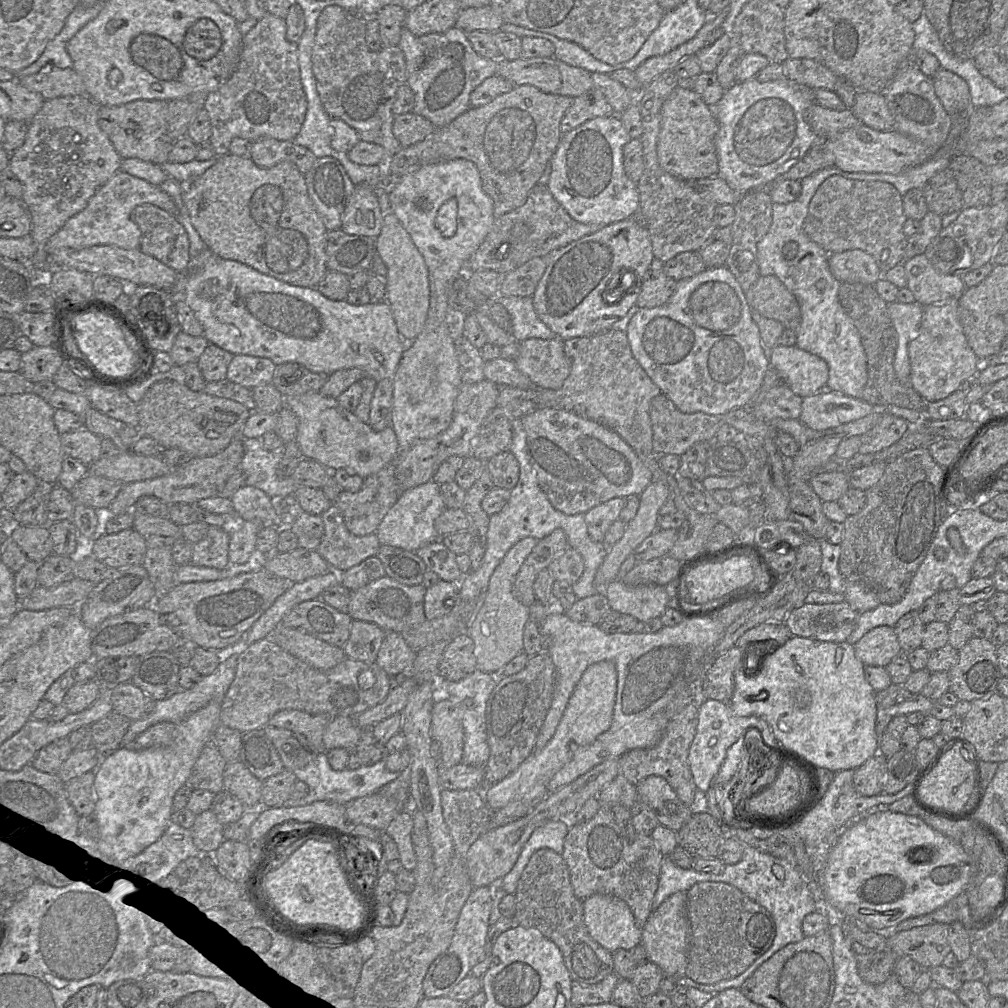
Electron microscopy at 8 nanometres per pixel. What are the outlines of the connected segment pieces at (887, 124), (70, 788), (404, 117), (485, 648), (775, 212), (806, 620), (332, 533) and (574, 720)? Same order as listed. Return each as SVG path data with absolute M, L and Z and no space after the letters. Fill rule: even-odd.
M858 91L851 110L860 123L872 129L894 131L894 117L882 93Z
M88 771L65 783L70 804L78 815L91 815L95 809L94 773Z
M411 111L395 115L393 134L401 147L410 146L424 140L435 131L435 126L423 116Z
M526 537L509 549L491 575L483 594L482 604L466 630L466 634L473 641L476 668L482 672L496 674L515 656L523 652L523 631L531 615L528 607L513 596L512 587L517 573L537 541L533 537Z
M947 139L934 157L899 174L844 172L835 166L824 168L800 181L802 189L796 200L786 204L772 204L771 226L757 244L759 273L760 276L776 276L796 297L801 310L801 322L795 331L796 346L826 361L829 368L829 378L826 385L828 389L860 398L860 393L868 378L867 357L857 328L839 302L840 282L830 271L829 254L813 242L803 230L812 197L818 187L831 176L841 176L851 180L887 182L892 184L903 197L910 189L922 189L930 178L949 168L950 160L955 154L958 154L955 143L948 142Z
M845 600L828 604L804 604L784 620L792 636L827 642L844 642L856 627L859 613Z
M331 504L330 507L321 514L324 523L324 533L317 552L329 564L330 568L338 573L346 571L369 557L377 555L380 542L376 533L365 536L356 536L346 527L342 511L337 505Z
M601 661L590 665L576 685L553 737L541 750L535 750L519 767L499 782L482 786L483 798L493 811L521 799L537 785L547 786L551 778L565 765L579 746L592 744L607 731L612 722L617 691L617 671L614 662Z

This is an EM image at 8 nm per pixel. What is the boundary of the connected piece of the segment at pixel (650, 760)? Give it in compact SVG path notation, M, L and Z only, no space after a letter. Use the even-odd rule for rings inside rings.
M698 705L685 706L670 719L663 736L655 746L633 749L619 757L619 774L635 785L648 776L661 776L669 783L679 799L690 807L695 800L697 787L688 763L688 753L696 733L697 724Z

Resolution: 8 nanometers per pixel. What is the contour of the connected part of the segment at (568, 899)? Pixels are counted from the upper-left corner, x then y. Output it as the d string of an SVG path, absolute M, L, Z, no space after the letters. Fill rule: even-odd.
M549 848L535 851L521 874L515 897L514 918L517 923L536 929L559 947L572 981L595 984L615 973L613 953L588 933L584 922L583 901L574 894L569 869L561 854Z

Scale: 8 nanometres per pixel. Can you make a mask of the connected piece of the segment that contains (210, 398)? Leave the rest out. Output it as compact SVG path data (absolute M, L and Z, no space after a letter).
M164 380L152 385L137 403L141 435L153 438L162 449L178 448L192 457L213 456L225 449L234 438L241 436L241 430L251 411L239 402L217 397L204 391L193 391L186 384Z

